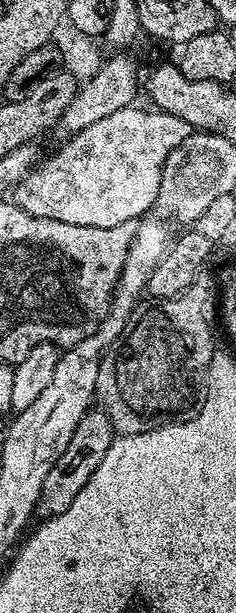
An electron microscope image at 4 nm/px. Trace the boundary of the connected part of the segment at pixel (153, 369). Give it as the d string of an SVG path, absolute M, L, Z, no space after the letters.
M209 279L206 283L204 283L204 281L192 283L183 293L179 293L170 299L158 299L150 302L150 304L150 307L138 305L133 308L131 317L125 322L123 333L105 350L105 356L99 365L99 377L97 378L97 394L95 399L99 404L100 410L105 411L106 414L109 415L113 423L113 430L117 435L134 435L135 433L149 431L152 427L159 427L162 423L192 419L201 409L203 376L206 374L213 352L218 350L219 347L219 343L217 343L217 283L215 280Z

